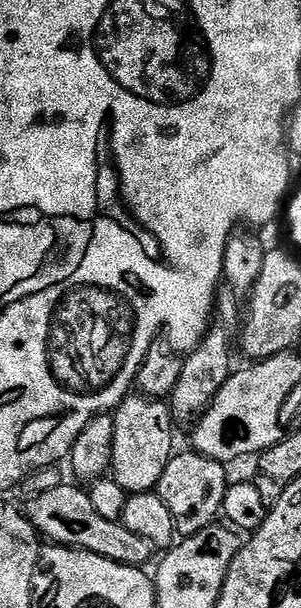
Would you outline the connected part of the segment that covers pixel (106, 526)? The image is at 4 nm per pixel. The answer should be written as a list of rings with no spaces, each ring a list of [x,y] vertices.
[[[59,483],[53,490],[33,496],[27,502],[28,522],[41,538],[57,545],[68,545],[72,549],[89,549],[94,555],[102,555],[119,565],[147,566],[154,552],[152,541],[142,539],[142,535],[134,535],[134,531],[126,531],[126,527],[119,521],[105,519],[94,508],[94,503],[90,503],[87,492],[79,484],[71,484]]]

